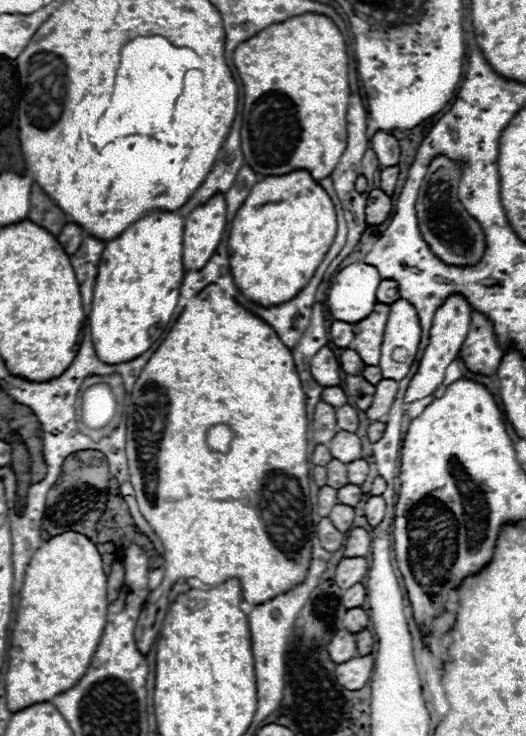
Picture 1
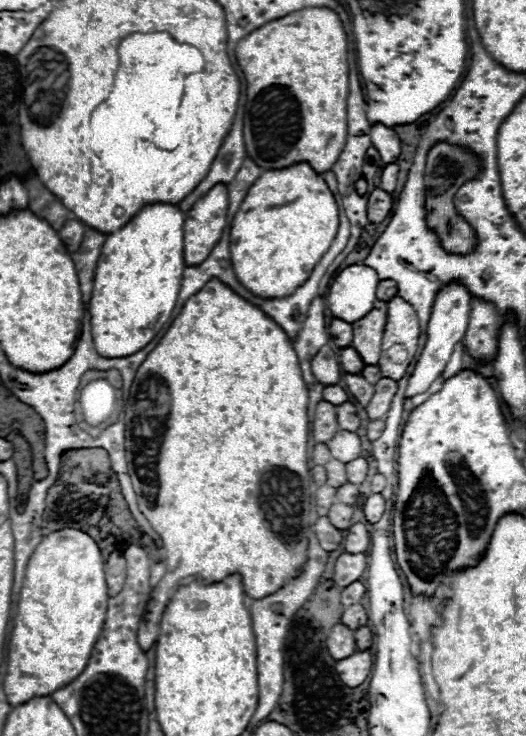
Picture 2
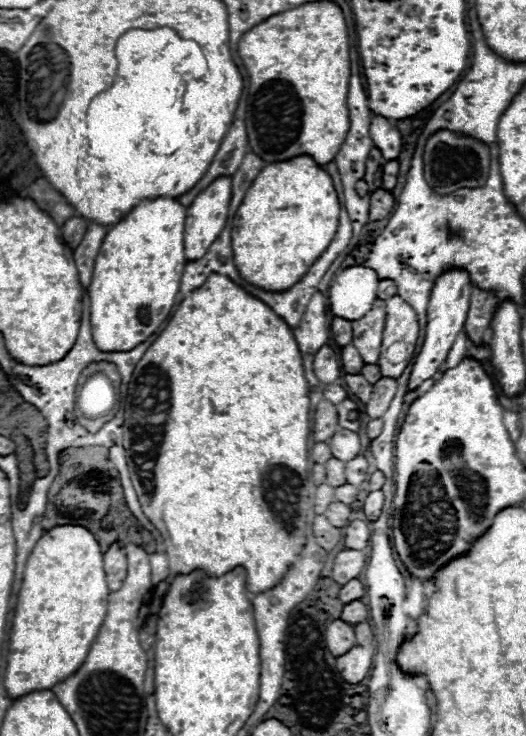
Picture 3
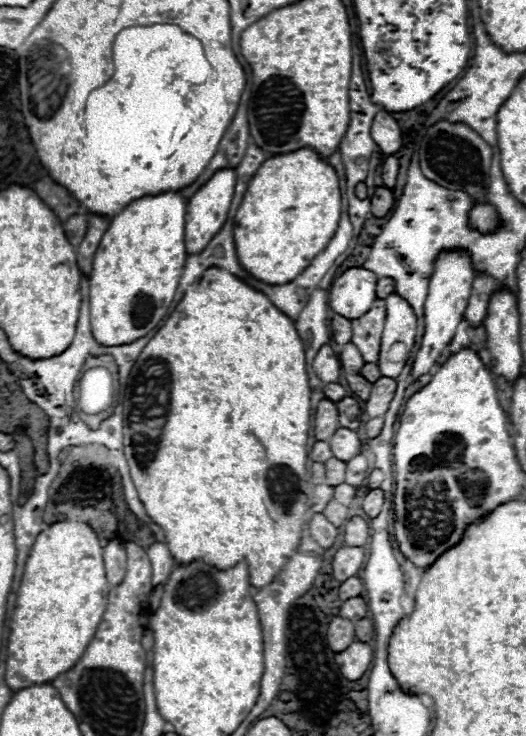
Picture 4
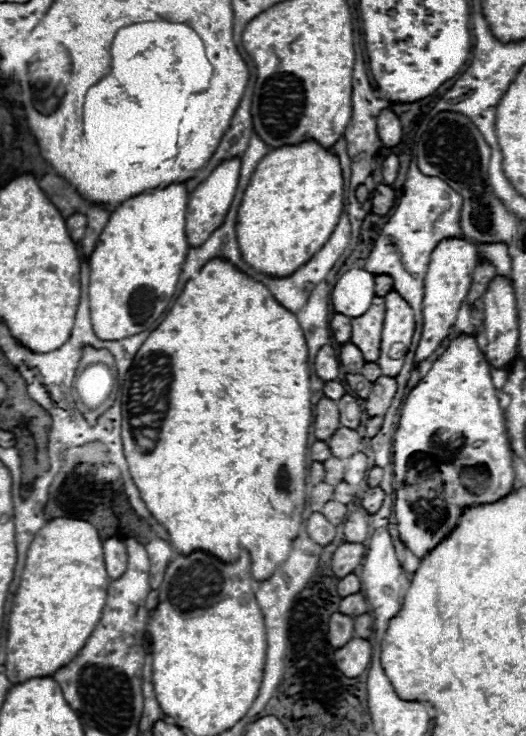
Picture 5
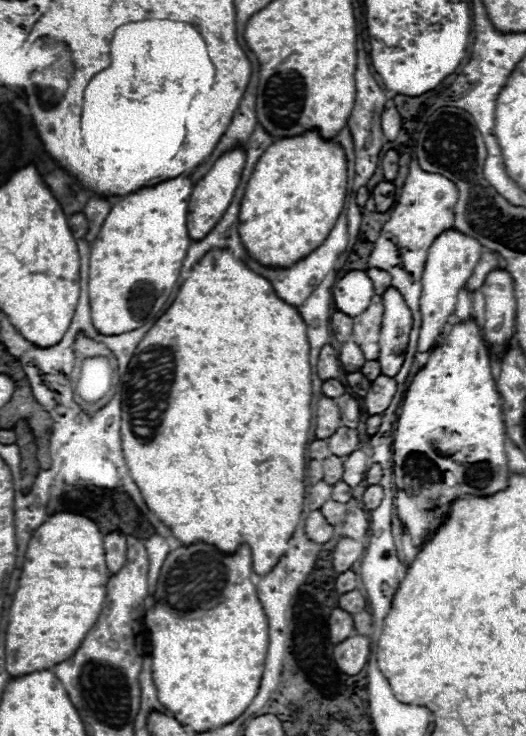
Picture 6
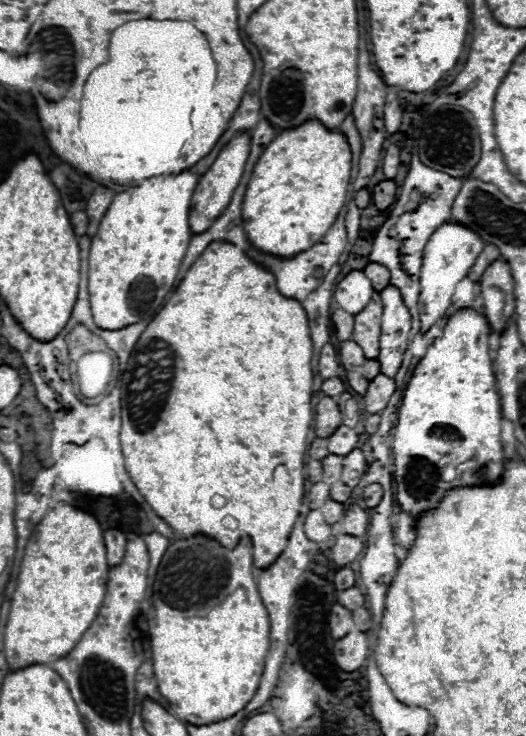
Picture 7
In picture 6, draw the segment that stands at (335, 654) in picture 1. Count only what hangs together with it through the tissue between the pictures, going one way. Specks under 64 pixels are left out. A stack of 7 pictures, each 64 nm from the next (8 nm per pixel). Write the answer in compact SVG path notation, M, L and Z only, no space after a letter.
M334 608L328 618L328 628L330 628L330 642L340 644L344 638L354 634L352 616L348 612L344 612L342 608Z

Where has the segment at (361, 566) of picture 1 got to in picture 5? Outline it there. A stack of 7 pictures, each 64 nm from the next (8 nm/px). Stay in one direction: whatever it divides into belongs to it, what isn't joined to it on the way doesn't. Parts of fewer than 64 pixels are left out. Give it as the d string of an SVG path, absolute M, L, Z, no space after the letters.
M358 542L340 544L332 558L332 572L338 578L344 578L346 574L350 574L354 568L358 568L362 564L364 554L366 554L364 544L358 544Z

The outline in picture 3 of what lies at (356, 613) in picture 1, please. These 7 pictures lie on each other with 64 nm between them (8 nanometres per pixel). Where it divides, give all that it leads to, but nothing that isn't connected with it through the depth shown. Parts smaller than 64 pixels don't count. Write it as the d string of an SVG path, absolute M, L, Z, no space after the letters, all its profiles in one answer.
M356 600L356 602L348 602L342 610L342 616L344 622L352 622L352 624L358 624L358 622L364 622L368 620L368 610L366 610L366 604L362 600Z

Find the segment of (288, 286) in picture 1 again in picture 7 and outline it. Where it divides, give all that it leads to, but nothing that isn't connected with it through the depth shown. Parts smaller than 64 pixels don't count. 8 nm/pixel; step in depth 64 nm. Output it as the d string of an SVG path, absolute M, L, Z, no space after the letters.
M310 118L300 128L282 130L258 158L242 204L250 242L268 254L292 258L314 246L336 220L350 186L352 152L340 130L328 130Z

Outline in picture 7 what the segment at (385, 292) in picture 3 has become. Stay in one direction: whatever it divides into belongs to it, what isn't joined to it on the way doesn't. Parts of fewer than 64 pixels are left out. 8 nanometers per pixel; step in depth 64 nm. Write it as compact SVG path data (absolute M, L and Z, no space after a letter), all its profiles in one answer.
M370 262L362 272L372 280L372 286L374 286L376 292L384 290L390 284L390 274L388 274L388 268L386 266L380 266L376 262Z

